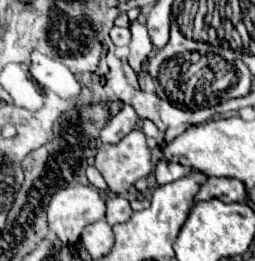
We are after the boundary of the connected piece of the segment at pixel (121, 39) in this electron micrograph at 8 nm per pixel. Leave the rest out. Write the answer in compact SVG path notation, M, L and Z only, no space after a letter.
M113 28L111 30L111 40L117 44L117 46L127 46L131 42L131 32L129 28Z

